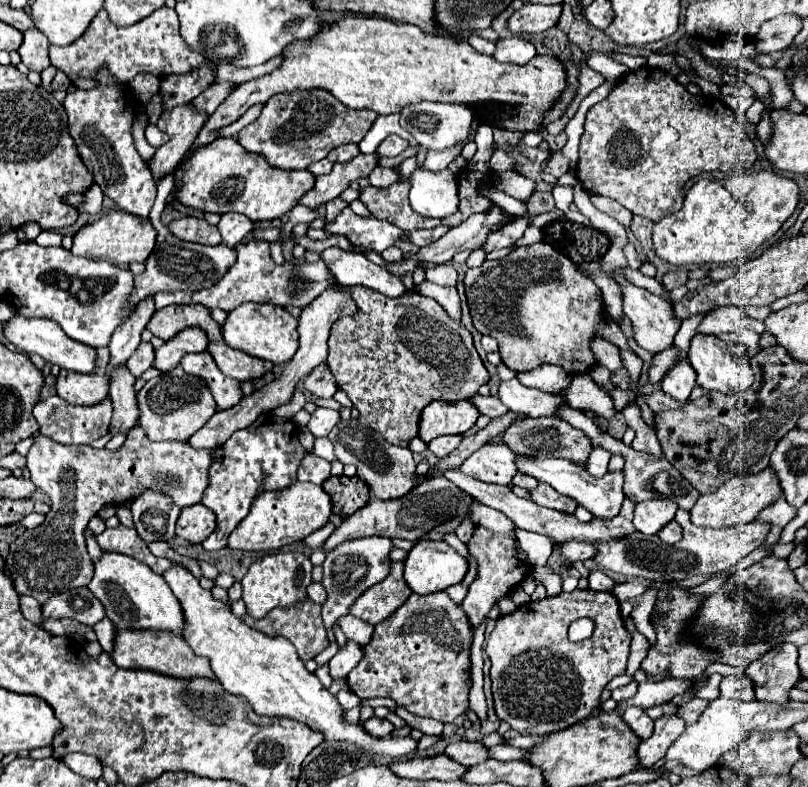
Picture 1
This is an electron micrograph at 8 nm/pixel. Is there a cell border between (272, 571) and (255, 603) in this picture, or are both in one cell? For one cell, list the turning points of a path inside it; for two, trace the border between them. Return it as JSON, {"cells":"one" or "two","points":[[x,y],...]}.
{"cells":"one","points":[[266,586]]}

